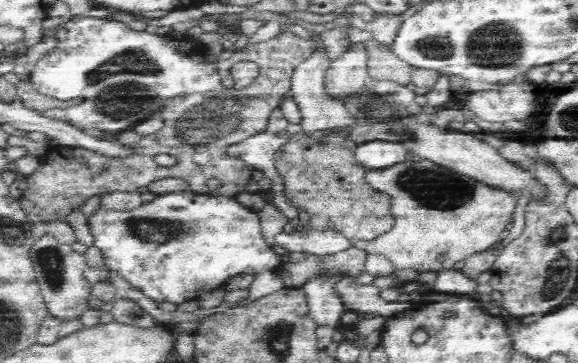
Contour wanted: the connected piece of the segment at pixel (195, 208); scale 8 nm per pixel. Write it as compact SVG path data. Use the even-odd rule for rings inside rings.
M175 192L157 195L152 201L134 210L110 210L99 205L95 214L87 218L94 245L101 250L104 268L118 272L133 288L145 294L153 302L183 304L196 300L205 293L224 287L229 278L241 274L259 274L263 270L276 271L283 263L282 257L273 251L261 233L260 216L242 206L229 196Z

